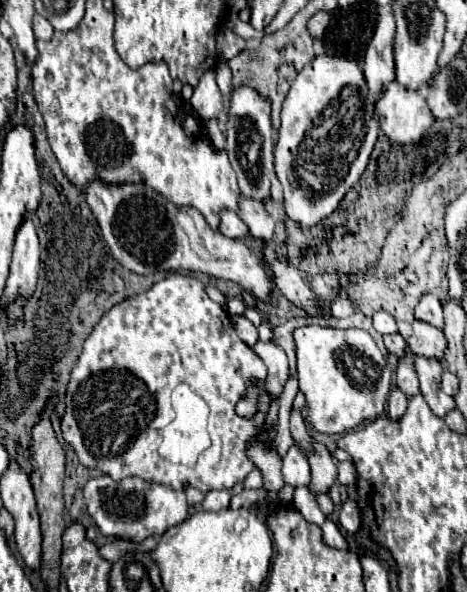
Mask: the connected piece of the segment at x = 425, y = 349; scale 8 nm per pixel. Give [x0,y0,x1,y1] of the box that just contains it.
[406,319,446,361]

